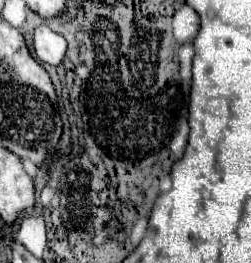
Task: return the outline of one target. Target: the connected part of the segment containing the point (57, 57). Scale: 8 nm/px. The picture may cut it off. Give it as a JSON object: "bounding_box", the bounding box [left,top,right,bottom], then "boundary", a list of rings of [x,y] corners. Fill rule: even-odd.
{"bounding_box":[34,26,66,66],"boundary":[[[38,26],[34,30],[34,50],[42,62],[60,66],[66,56],[66,40],[64,36],[52,32],[48,26]]]}

